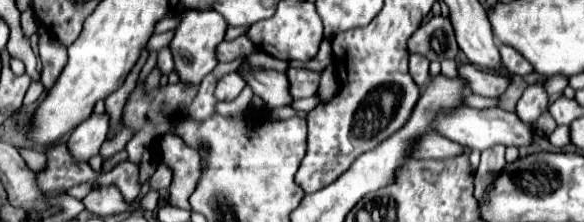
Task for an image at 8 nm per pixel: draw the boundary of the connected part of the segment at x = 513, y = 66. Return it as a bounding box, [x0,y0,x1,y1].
[499,43,533,75]

